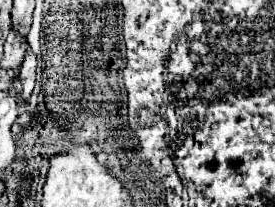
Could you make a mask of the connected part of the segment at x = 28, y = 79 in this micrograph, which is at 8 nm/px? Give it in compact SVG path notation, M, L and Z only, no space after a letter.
M26 52L26 58L22 62L22 74L20 74L20 80L24 86L22 88L24 100L28 100L32 96L32 90L36 84L36 68L38 68L38 58L32 52Z

